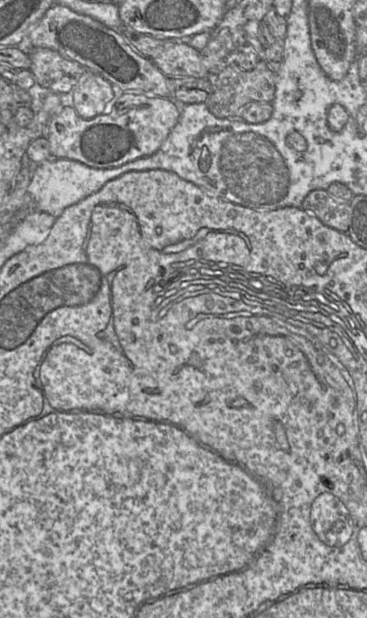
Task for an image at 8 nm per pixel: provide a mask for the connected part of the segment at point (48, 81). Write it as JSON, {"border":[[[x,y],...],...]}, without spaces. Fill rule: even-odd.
{"border":[[[30,48],[29,70],[42,87],[57,94],[68,93],[85,76],[88,70],[79,63],[63,57],[49,48]]]}

